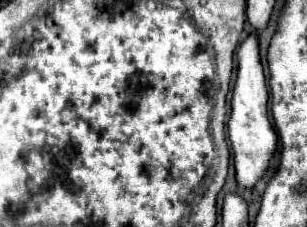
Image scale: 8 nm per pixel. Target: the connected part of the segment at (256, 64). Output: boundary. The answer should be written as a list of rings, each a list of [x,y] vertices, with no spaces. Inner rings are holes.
[[[249,36],[239,46],[237,58],[239,58],[239,70],[237,70],[237,82],[233,88],[227,134],[229,134],[229,142],[231,142],[231,150],[233,150],[237,186],[243,190],[251,190],[265,176],[265,172],[277,152],[277,134],[267,118],[267,86],[265,86],[263,66],[261,66],[261,58],[259,58],[259,46],[253,36]]]

